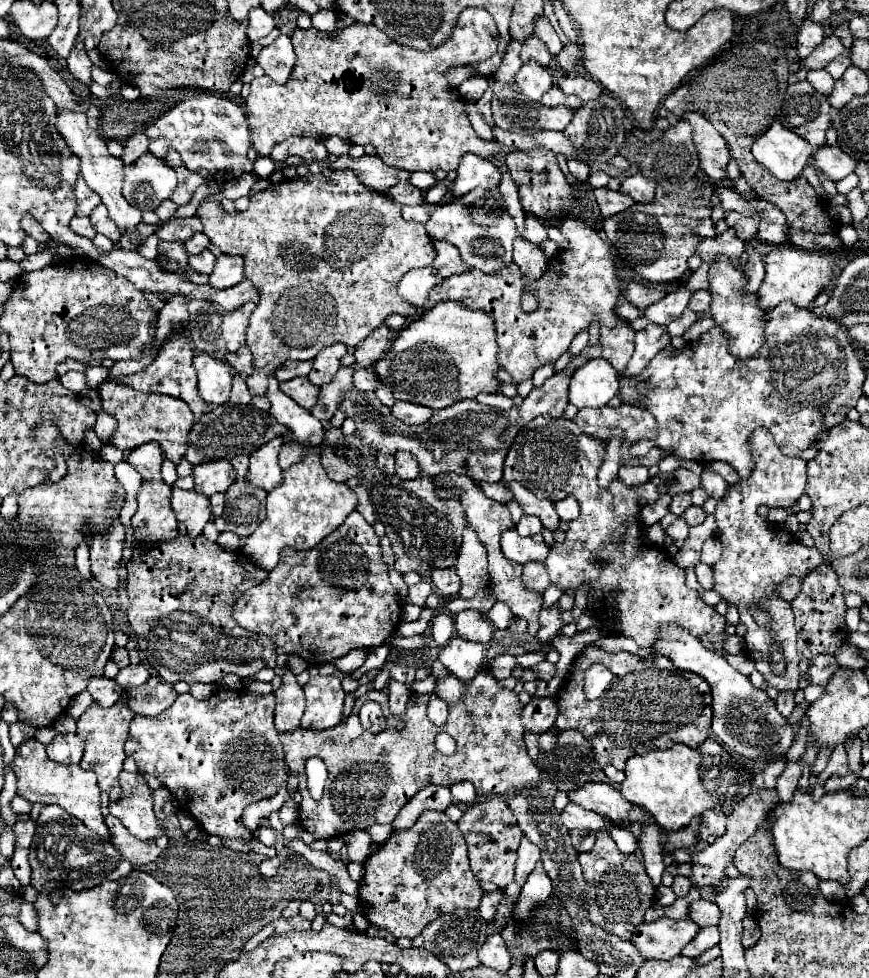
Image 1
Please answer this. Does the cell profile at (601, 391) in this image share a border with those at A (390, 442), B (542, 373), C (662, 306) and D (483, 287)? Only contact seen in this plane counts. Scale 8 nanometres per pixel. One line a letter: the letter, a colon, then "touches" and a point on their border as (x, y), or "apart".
A: touches (574, 373)
B: apart
C: apart
D: touches (611, 364)

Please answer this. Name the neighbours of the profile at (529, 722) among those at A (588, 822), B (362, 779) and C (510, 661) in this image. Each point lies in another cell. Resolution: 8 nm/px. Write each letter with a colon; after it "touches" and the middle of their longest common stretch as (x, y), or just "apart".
A: apart
B: touches (521, 720)
C: apart

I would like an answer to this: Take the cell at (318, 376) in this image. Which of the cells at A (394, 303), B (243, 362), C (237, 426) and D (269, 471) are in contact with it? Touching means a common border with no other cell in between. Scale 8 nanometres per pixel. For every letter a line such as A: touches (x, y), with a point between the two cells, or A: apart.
A: touches (329, 346)
B: apart
C: apart
D: apart

